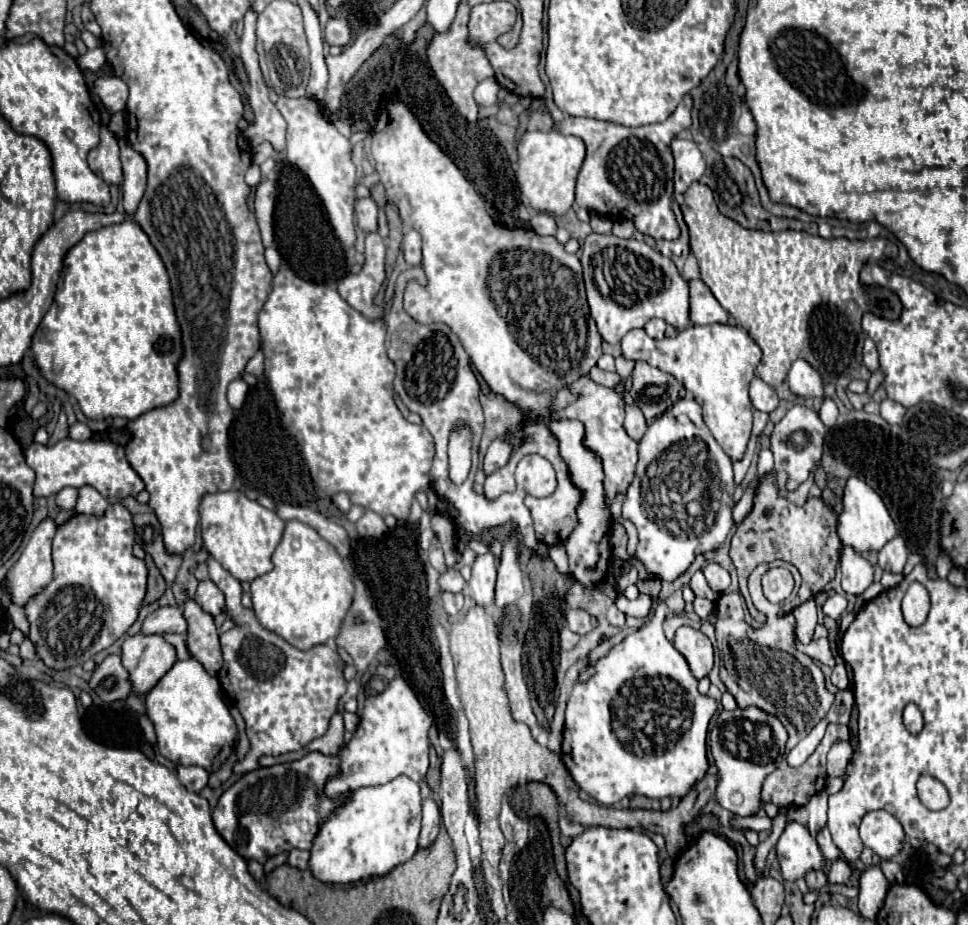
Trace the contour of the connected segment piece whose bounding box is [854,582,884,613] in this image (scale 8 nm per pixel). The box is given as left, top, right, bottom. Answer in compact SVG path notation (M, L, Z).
M873 582L863 594L857 596L857 601L854 607L854 611L857 613L864 606L865 602L872 600L877 597L881 592L883 592L884 587L880 582Z

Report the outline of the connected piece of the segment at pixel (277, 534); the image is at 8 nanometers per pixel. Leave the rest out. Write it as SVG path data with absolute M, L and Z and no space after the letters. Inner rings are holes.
M219 492L203 498L199 514L205 548L239 582L251 582L273 570L271 556L285 530L285 522L273 510L263 508L241 492Z

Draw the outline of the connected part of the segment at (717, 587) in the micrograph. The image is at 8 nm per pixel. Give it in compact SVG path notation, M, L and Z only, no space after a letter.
M715 562L707 564L707 566L703 568L703 574L705 574L705 578L707 578L709 588L711 588L713 592L717 592L717 594L725 592L725 590L729 588L729 584L731 584L729 572L727 572L725 568L721 568L719 564L715 564Z

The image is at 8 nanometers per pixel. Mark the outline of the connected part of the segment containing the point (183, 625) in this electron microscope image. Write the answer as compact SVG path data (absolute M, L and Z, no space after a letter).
M171 606L157 608L143 620L141 634L165 634L165 632L177 632L177 634L187 632L187 622L179 608Z

